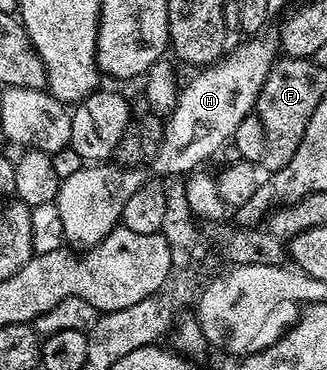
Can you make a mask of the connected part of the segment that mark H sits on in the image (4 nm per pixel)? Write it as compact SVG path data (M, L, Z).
M264 36L243 40L246 42L240 44L236 49L234 47L229 50L216 64L201 68L197 72L199 74L194 76L185 88L183 86L179 90L176 105L165 120L159 151L150 163L158 173L157 176L182 177L195 172L196 167L214 156L224 145L226 147L231 142L235 128L242 123L242 119L251 116L255 110L257 97L261 93L262 83L265 82L266 75L269 74L278 57L278 45L275 38Z

